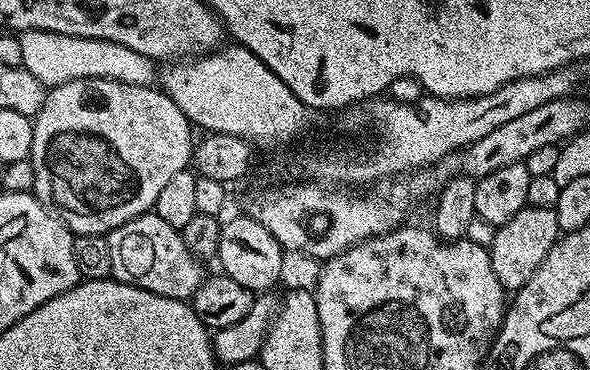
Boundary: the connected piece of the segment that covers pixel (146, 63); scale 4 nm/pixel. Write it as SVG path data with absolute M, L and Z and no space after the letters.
M25 31L18 38L21 41L21 61L24 69L33 73L33 77L37 77L37 81L41 81L45 89L78 79L112 79L125 85L149 87L157 79L157 71L151 68L154 67L153 60L125 45L84 41L48 31Z

